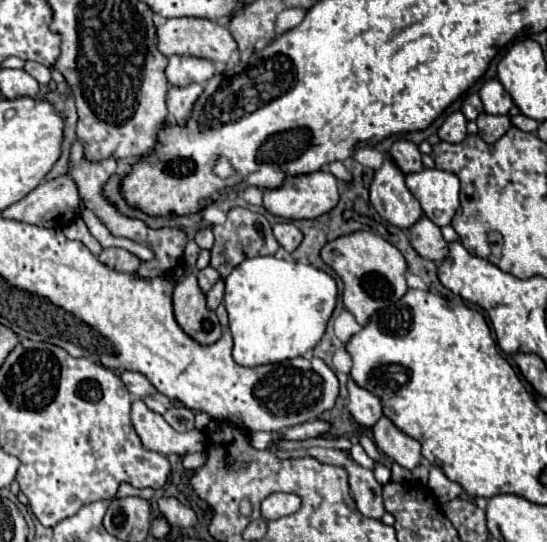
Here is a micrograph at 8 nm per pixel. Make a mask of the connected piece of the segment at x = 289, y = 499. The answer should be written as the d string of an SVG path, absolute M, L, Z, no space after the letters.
M274 493L261 503L260 511L267 520L276 520L286 515L292 515L300 509L300 497L292 493Z

